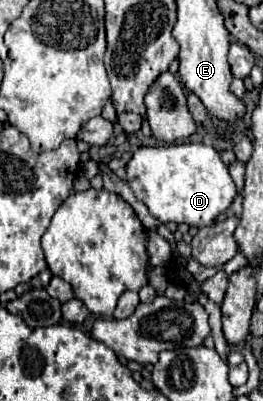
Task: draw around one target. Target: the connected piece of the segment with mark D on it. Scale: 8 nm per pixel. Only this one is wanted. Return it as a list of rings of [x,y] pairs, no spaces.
[[[183,143],[169,147],[141,147],[133,153],[127,163],[127,183],[133,189],[135,197],[149,207],[149,213],[157,217],[161,223],[187,223],[189,227],[209,227],[215,225],[215,219],[225,213],[239,189],[235,187],[227,165],[221,161],[221,155],[205,143]]]

